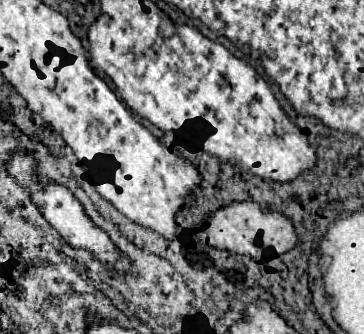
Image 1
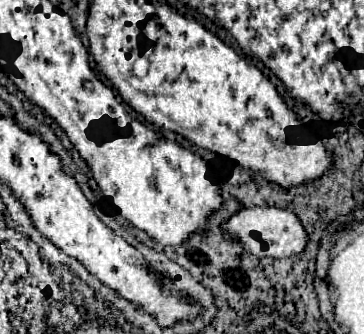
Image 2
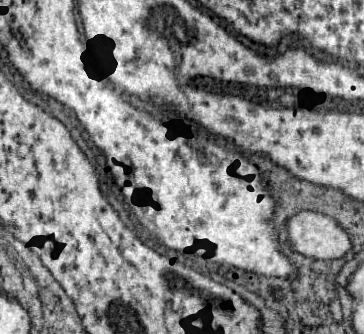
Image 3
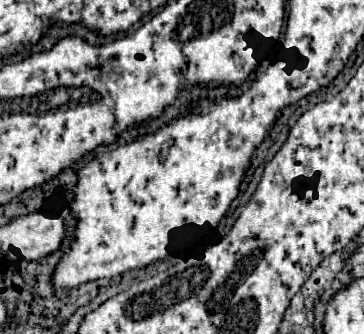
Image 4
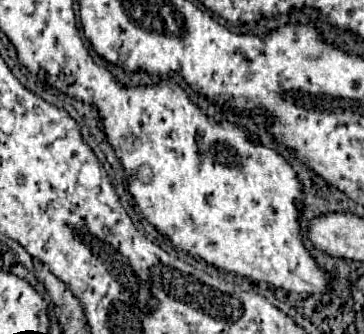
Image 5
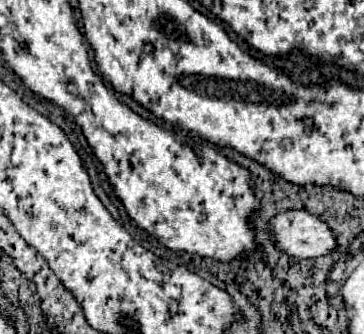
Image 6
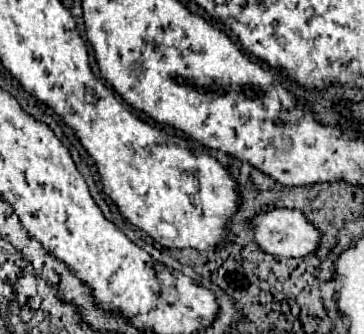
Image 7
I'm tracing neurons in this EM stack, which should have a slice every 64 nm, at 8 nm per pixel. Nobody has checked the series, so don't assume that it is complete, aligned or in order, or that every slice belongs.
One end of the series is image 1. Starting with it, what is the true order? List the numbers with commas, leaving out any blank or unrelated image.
1, 2, 7, 6, 3, 4, 5

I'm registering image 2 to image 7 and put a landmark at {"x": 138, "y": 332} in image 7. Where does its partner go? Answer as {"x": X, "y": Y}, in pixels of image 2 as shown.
{"x": 138, "y": 332}

